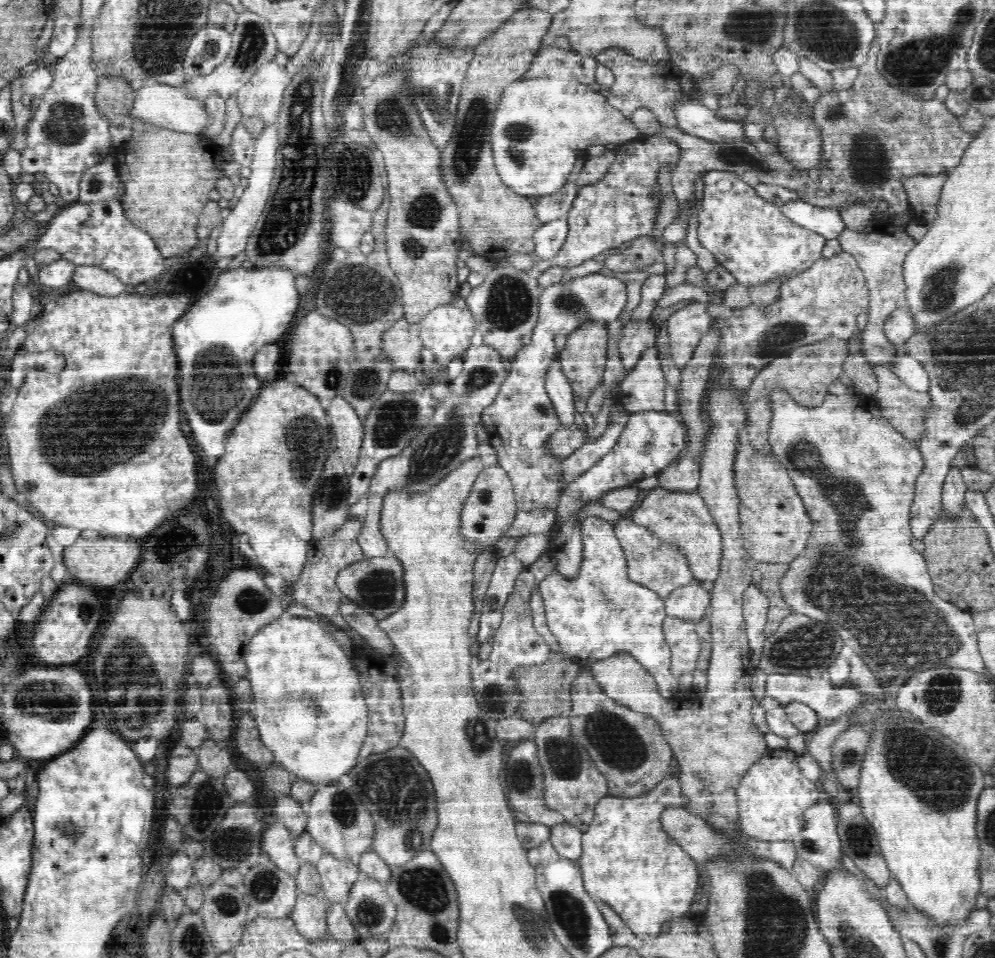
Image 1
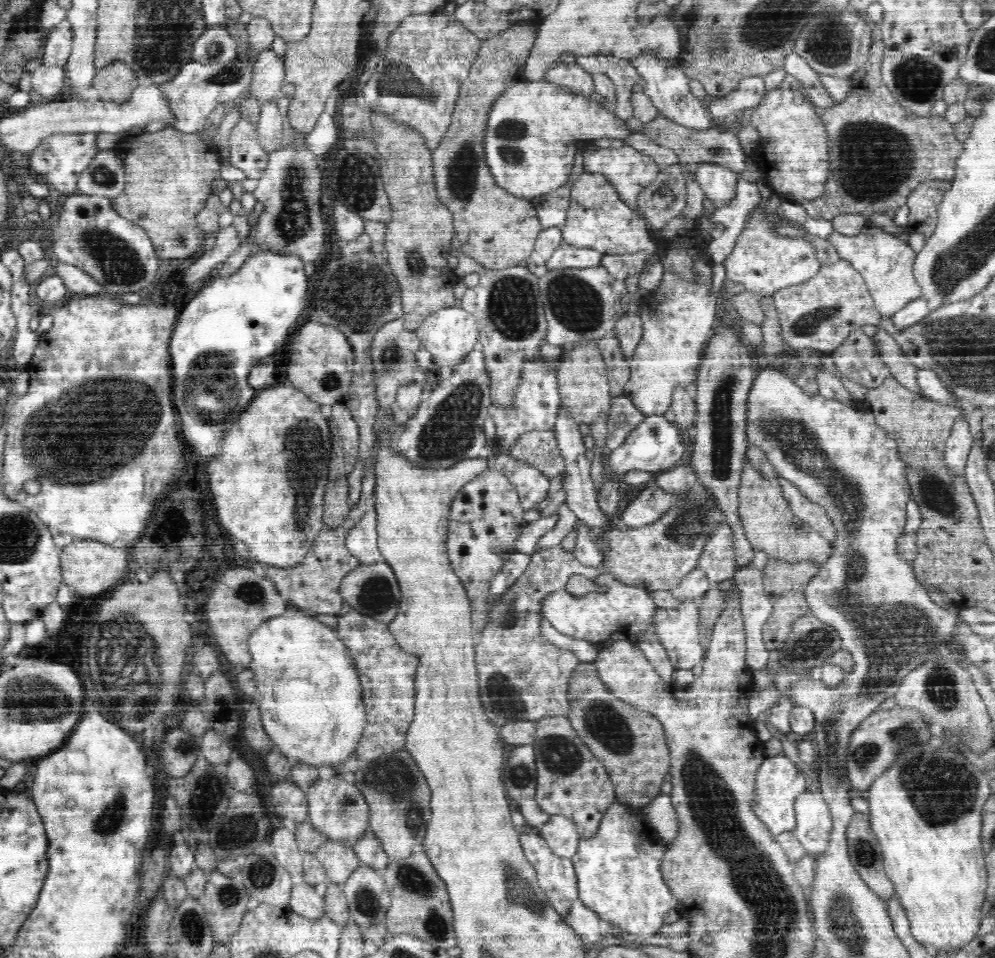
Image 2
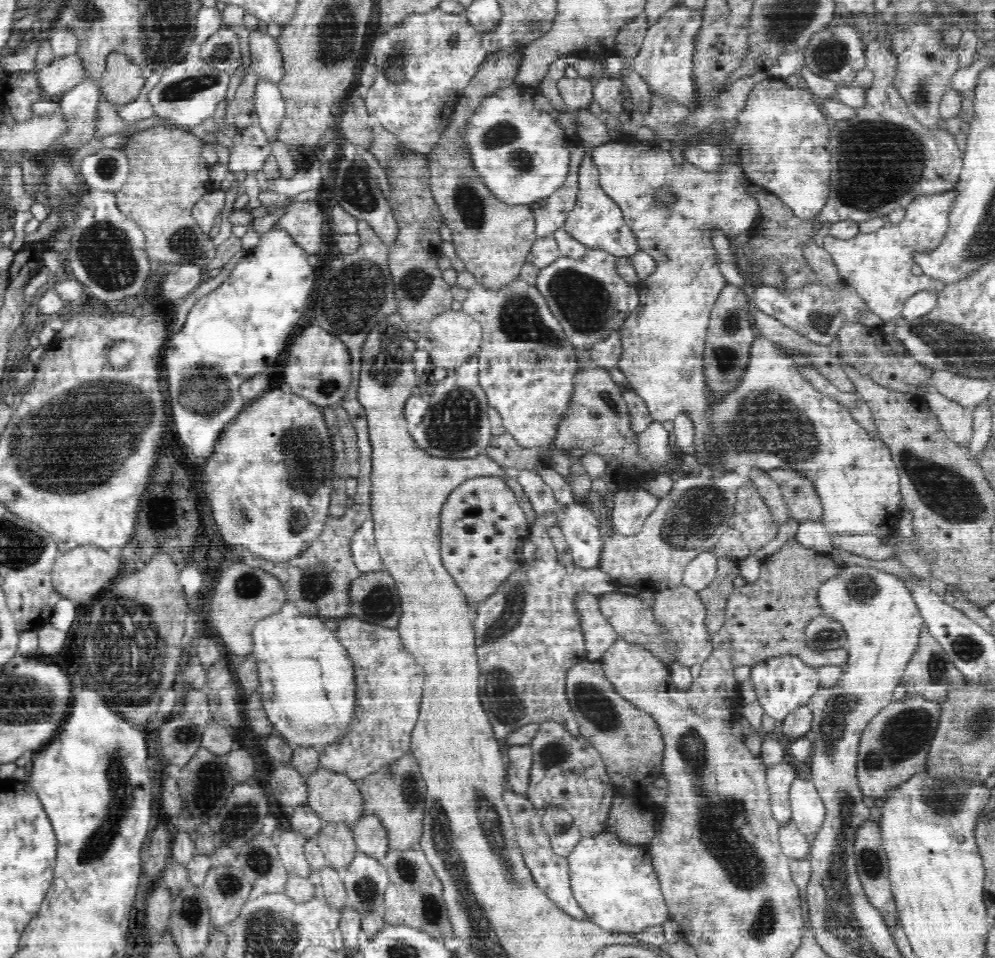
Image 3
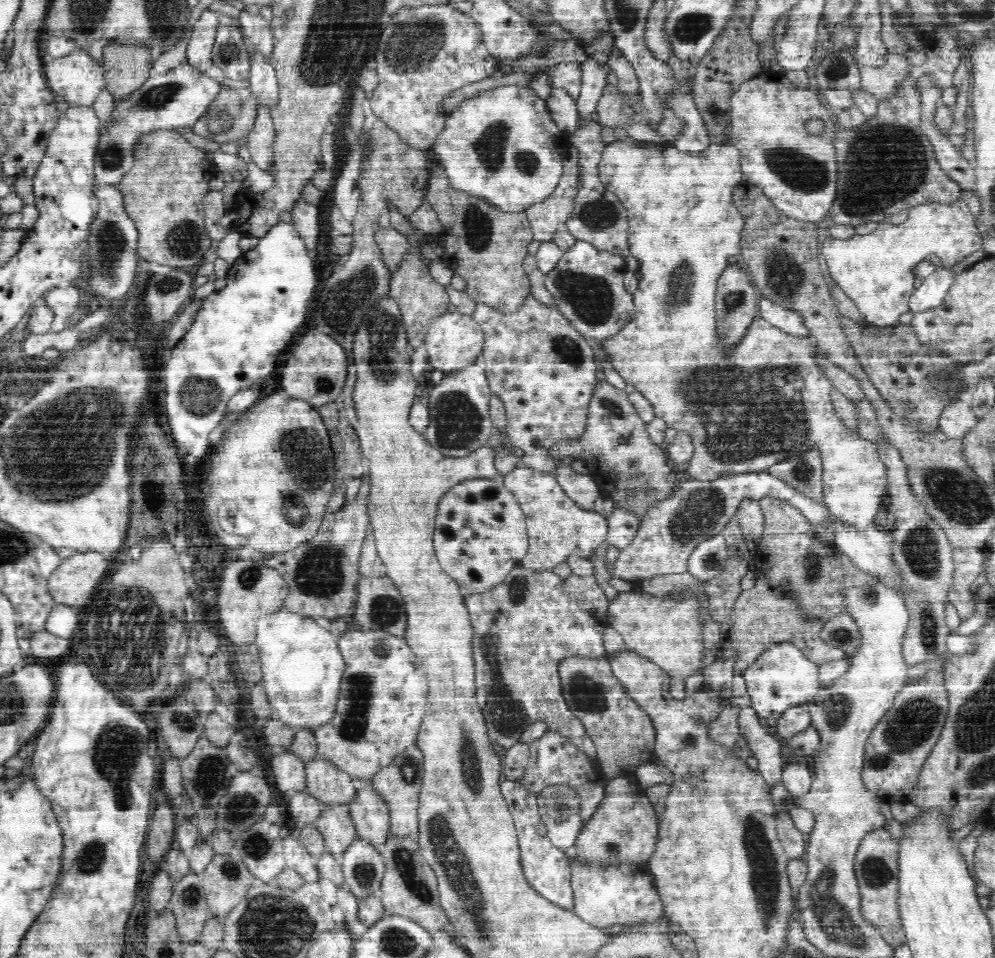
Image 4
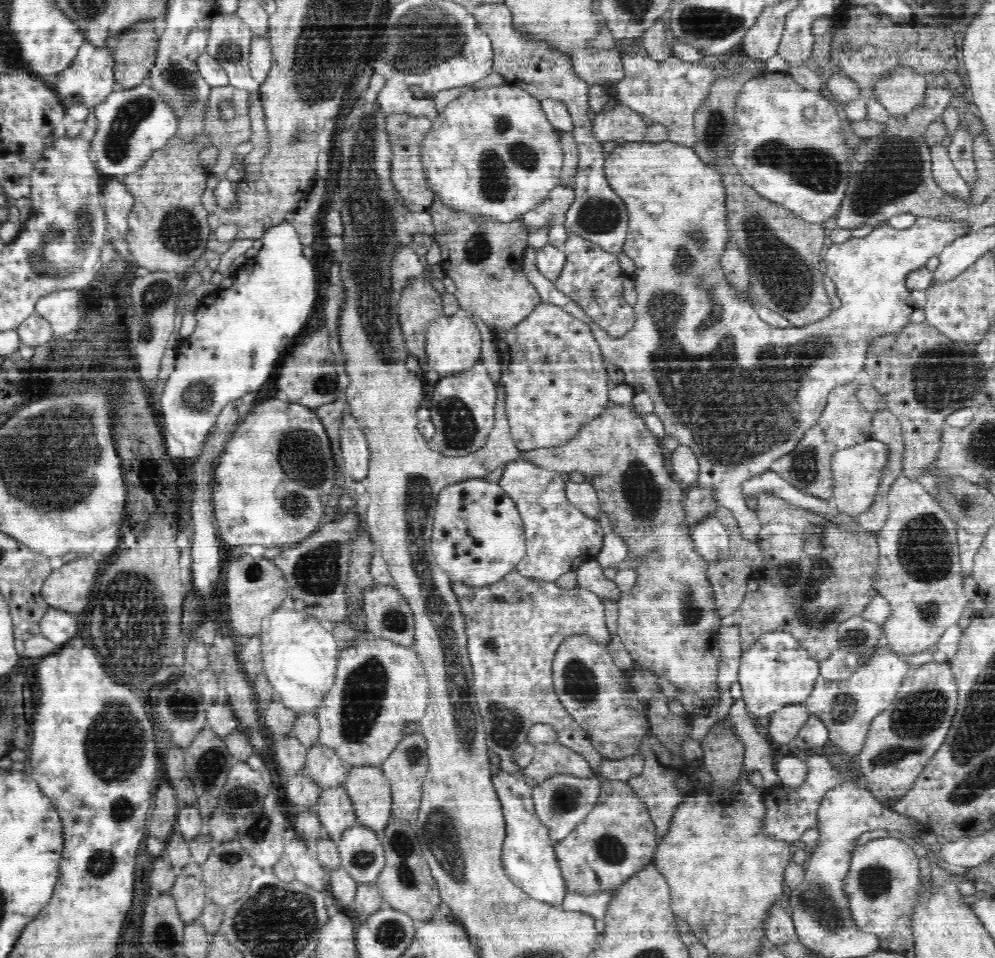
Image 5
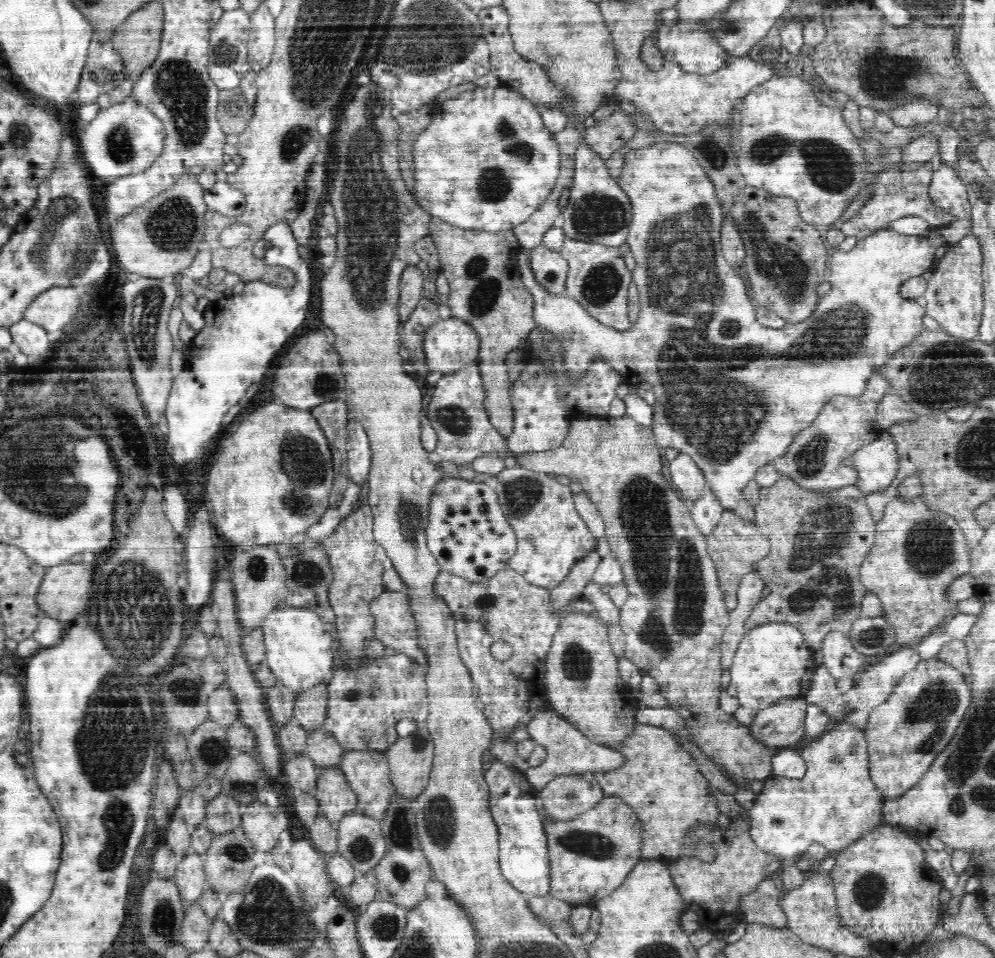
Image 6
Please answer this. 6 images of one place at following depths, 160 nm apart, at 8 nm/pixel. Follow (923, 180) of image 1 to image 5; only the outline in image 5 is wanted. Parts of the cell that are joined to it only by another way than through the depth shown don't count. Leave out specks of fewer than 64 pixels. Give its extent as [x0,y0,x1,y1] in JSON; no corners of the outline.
[523,141,970,542]

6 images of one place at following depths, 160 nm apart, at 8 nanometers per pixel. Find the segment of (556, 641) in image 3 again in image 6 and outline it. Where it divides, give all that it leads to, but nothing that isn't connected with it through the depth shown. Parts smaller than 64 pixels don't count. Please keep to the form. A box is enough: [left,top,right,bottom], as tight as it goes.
[436,568,598,772]

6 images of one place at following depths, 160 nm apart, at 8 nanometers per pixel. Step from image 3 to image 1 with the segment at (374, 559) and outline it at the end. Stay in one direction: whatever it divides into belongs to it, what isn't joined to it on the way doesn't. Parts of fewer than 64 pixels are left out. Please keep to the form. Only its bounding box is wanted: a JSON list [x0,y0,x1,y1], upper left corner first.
[357,342,511,558]

